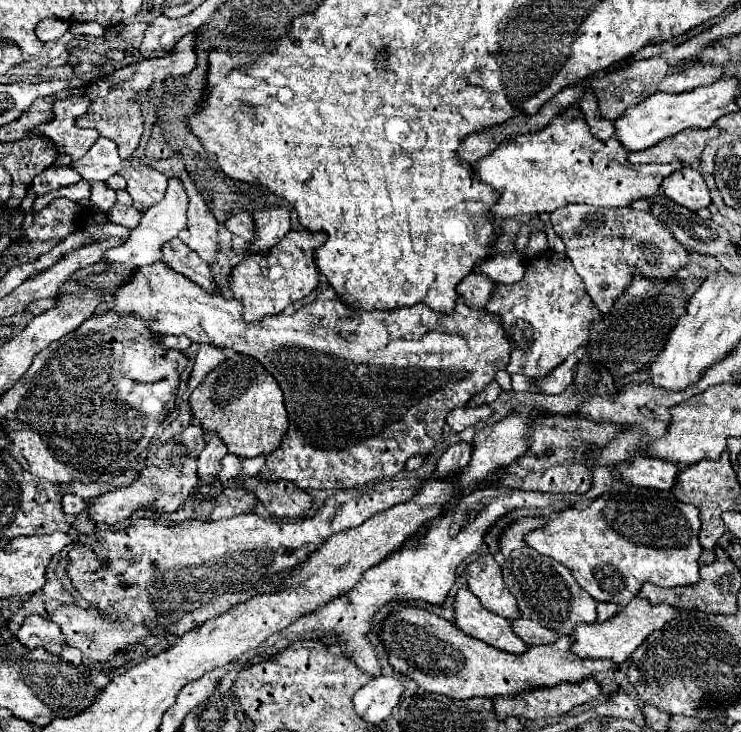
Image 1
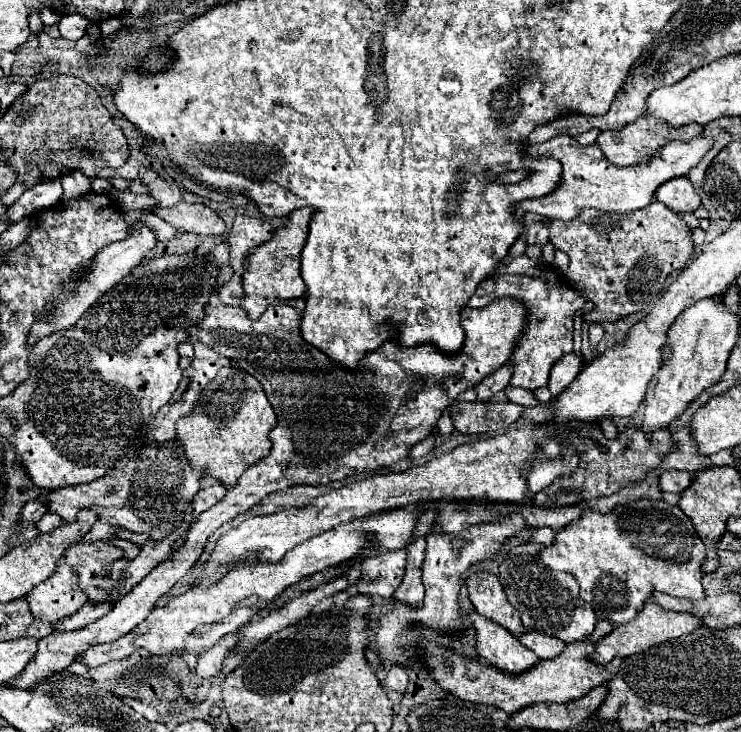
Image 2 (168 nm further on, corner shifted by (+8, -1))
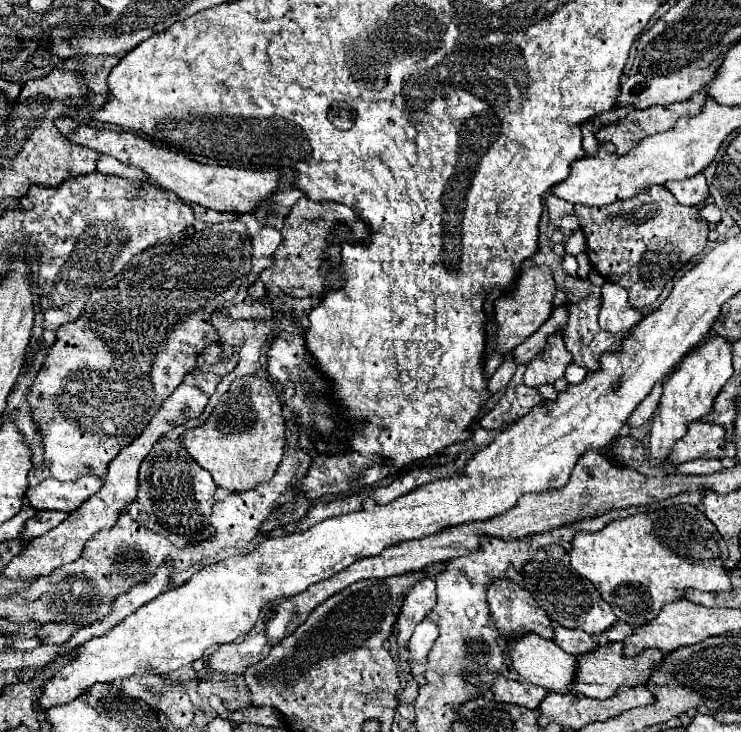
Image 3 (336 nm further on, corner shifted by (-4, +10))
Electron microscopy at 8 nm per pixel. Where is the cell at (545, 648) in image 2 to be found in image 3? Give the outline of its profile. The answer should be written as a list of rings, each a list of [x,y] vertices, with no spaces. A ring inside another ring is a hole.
[[[556,628],[556,638],[554,642],[568,654],[574,656],[582,656],[588,654],[592,650],[598,648],[596,640],[588,634],[588,632],[580,632],[580,630],[570,630],[570,628]]]

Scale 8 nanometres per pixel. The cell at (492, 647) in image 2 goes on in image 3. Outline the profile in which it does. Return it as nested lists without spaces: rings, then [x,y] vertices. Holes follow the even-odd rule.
[[[522,636],[520,640],[508,640],[508,646],[510,646],[510,656],[514,662],[514,668],[522,678],[526,678],[528,682],[538,684],[546,690],[552,690],[552,692],[574,694],[572,682],[574,682],[574,674],[578,668],[576,656],[564,652],[552,640],[544,640],[540,636]]]

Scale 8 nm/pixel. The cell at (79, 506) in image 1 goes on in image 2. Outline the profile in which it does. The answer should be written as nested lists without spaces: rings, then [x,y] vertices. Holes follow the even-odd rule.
[[[50,511],[50,513],[46,513],[46,515],[36,523],[36,527],[40,527],[40,533],[48,533],[48,531],[54,531],[56,527],[60,527],[62,523],[64,523],[62,517]]]

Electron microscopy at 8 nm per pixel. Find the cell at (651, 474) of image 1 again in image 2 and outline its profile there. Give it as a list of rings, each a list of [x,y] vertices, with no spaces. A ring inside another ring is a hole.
[[[668,469],[668,471],[662,471],[662,475],[658,477],[658,487],[660,487],[660,491],[682,493],[692,483],[692,479],[694,479],[694,473]]]

